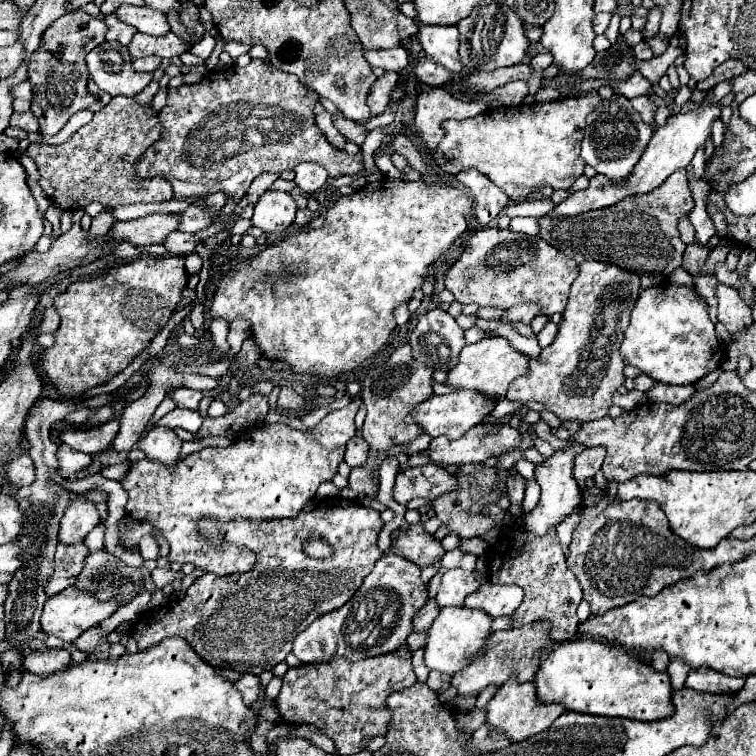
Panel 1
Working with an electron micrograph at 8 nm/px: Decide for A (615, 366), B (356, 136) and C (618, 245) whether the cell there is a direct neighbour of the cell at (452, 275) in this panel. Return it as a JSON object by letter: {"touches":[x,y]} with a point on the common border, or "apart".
{"A":{"touches":[570,289]},"B":"apart","C":{"touches":[558,249]}}

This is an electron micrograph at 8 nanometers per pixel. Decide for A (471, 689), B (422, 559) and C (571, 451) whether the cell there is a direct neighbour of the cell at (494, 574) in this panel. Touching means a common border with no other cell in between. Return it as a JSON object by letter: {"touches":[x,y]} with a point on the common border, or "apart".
{"A":{"touches":[536,623]},"B":"apart","C":{"touches":[535,532]}}

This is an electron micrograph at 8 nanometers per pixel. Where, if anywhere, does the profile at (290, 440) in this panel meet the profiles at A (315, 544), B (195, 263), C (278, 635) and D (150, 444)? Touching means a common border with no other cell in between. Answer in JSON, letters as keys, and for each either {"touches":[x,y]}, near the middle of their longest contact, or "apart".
{"A":"apart","B":"apart","C":{"touches":[239,519]},"D":{"touches":[161,463]}}

